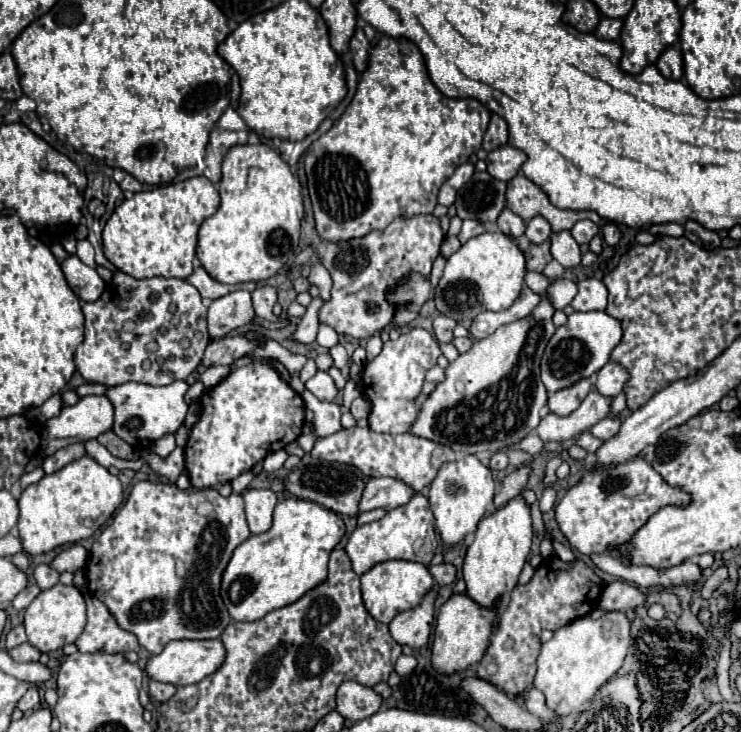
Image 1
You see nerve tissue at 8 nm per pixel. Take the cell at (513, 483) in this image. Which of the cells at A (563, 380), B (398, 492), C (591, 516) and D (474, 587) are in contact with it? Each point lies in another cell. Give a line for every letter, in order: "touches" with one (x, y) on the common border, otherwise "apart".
A: apart
B: apart
C: apart
D: touches (508, 500)

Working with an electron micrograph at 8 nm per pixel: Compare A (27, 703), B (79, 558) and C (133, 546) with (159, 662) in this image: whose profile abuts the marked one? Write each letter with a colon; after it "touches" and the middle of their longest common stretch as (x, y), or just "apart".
A: apart
B: apart
C: touches (183, 638)

